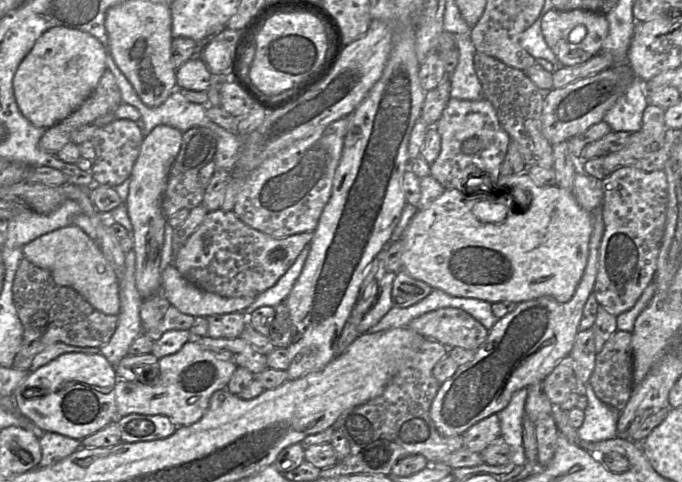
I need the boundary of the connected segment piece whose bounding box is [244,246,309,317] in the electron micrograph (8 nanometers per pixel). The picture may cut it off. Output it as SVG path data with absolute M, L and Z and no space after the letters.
M309 246L305 247L287 270L287 272L276 282L275 285L259 294L254 302L244 311L248 317L253 311L263 306L275 307L285 302L290 294L296 280L301 274L304 263L309 255Z

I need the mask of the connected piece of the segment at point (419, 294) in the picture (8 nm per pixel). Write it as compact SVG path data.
M404 270L396 273L392 286L392 304L395 307L406 308L425 298L433 288L427 283L416 280Z

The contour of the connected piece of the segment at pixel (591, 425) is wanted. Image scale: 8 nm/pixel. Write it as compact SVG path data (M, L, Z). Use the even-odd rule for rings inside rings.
M590 383L579 386L579 394L585 395L588 405L584 410L584 422L577 429L581 441L587 443L613 439L617 436L617 421L621 411L608 407L595 394Z

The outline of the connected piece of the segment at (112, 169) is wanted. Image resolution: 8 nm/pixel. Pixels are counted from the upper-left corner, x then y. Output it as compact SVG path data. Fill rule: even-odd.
M115 118L109 124L98 127L91 138L95 148L95 158L90 171L94 184L115 187L129 178L140 153L143 139L137 122L129 119Z

